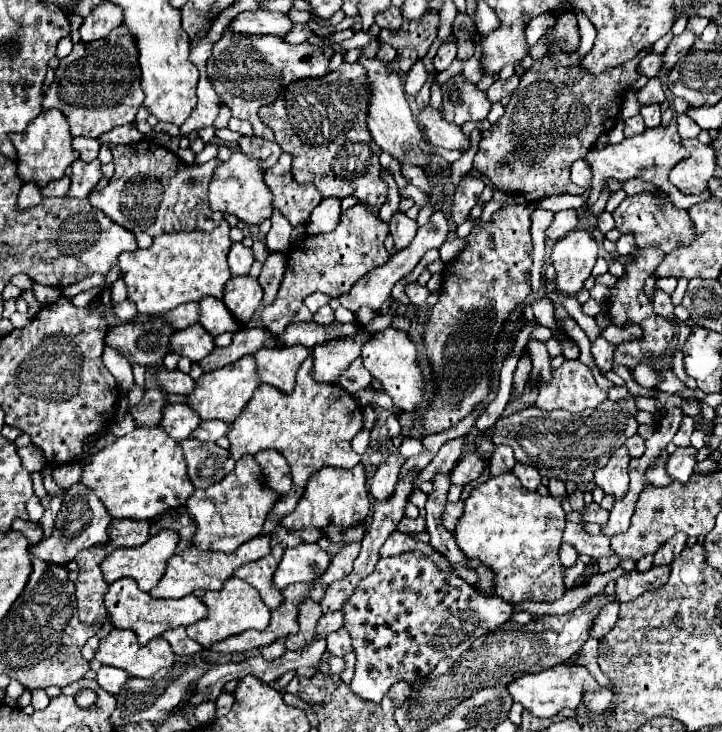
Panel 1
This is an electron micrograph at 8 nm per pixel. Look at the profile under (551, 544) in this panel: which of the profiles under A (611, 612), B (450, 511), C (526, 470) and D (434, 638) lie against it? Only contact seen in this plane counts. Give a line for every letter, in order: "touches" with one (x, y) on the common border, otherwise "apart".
A: apart
B: touches (460, 517)
C: touches (520, 482)
D: touches (505, 599)

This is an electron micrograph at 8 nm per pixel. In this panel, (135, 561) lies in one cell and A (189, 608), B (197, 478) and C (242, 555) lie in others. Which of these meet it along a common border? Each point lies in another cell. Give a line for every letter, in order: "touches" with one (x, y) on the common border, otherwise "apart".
A: touches (135, 581)
B: apart
C: touches (165, 571)

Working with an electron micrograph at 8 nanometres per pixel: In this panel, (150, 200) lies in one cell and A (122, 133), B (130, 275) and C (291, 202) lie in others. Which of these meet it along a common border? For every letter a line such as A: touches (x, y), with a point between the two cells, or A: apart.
A: touches (125, 143)
B: touches (189, 231)
C: apart

